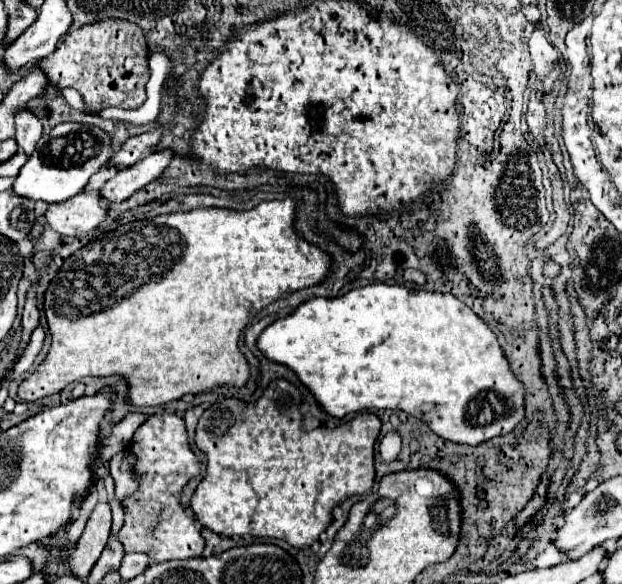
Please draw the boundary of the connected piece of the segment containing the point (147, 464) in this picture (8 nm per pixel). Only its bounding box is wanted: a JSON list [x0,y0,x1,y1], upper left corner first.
[118,412,204,562]

